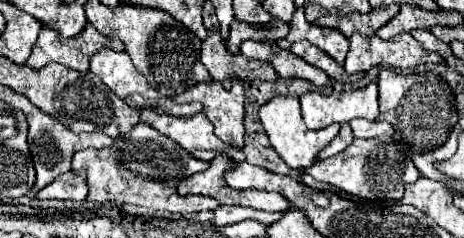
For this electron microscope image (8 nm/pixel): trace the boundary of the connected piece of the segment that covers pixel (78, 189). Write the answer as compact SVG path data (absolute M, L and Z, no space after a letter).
M65 173L65 175L59 175L55 181L51 181L35 197L39 197L39 199L85 201L87 191L89 191L89 187L85 181L85 173Z

